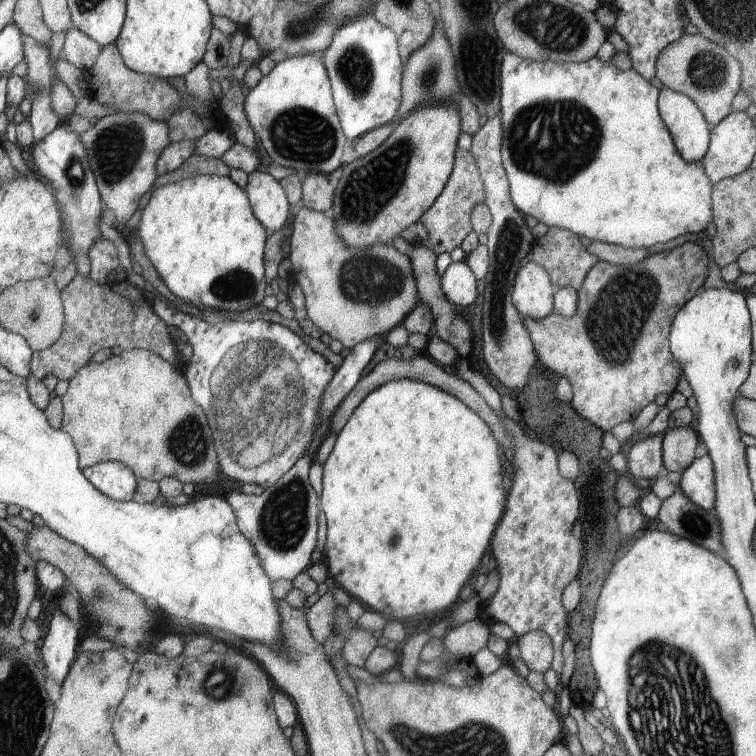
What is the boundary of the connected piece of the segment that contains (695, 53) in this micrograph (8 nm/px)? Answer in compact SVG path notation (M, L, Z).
M700 34L683 35L666 47L657 60L657 77L664 87L688 96L701 109L710 126L717 126L731 114L733 101L741 91L741 73L741 62Z

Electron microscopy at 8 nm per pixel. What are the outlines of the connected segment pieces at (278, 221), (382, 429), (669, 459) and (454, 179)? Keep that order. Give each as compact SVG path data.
M260 170L248 176L246 193L252 202L253 213L270 234L281 231L288 220L290 204L284 188L276 180Z
M399 379L372 390L354 410L337 436L334 450L323 465L322 511L328 523L328 540L323 562L328 567L329 577L366 609L381 613L388 620L402 622L404 618L412 618L418 614L446 610L460 599L463 587L475 574L474 570L478 568L482 556L490 548L490 540L508 503L506 490L502 484L502 462L498 456L499 443L494 437L493 430L464 401L454 397L452 393L421 381Z
M668 428L664 437L664 469L682 474L696 460L696 446L698 436L692 428Z
M458 148L456 153L456 167L449 177L448 186L441 193L437 203L433 205L421 217L422 224L428 229L428 241L426 246L436 255L452 253L457 247L461 247L466 236L473 232L472 213L473 209L485 200L485 185L479 172L476 160L468 150Z

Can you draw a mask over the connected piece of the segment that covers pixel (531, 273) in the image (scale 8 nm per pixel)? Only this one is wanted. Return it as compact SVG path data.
M528 262L518 272L517 284L513 287L513 304L528 320L545 319L553 312L558 288L549 273L536 262Z

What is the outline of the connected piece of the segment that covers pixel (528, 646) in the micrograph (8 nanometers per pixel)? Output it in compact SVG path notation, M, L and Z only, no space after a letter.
M531 631L518 638L516 644L521 651L521 659L531 671L545 673L552 662L552 638L543 631Z

